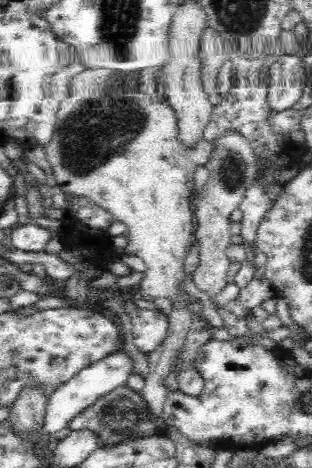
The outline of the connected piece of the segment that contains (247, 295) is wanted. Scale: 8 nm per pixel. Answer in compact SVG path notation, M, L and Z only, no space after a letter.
M264 276L254 278L243 289L240 289L238 296L227 303L226 308L234 313L242 322L245 322L251 315L251 310L260 305L265 299L276 297L272 281Z

